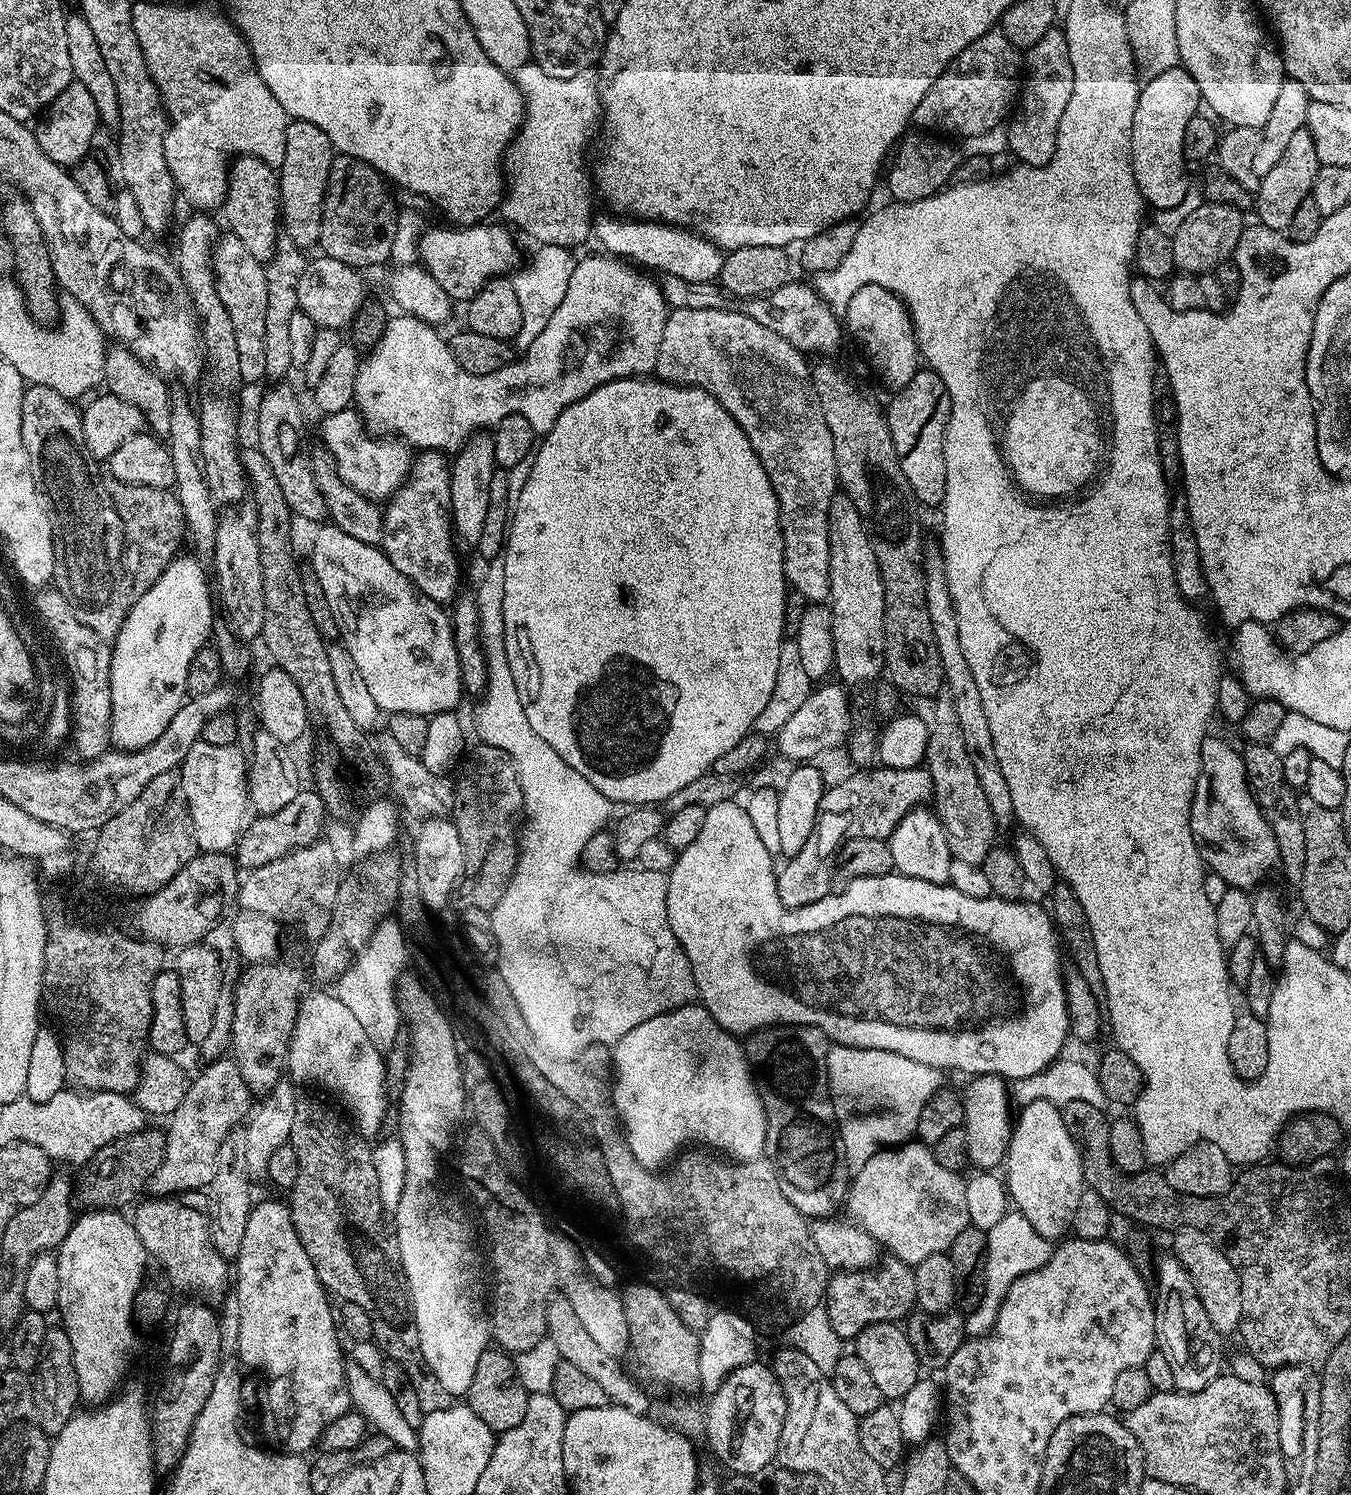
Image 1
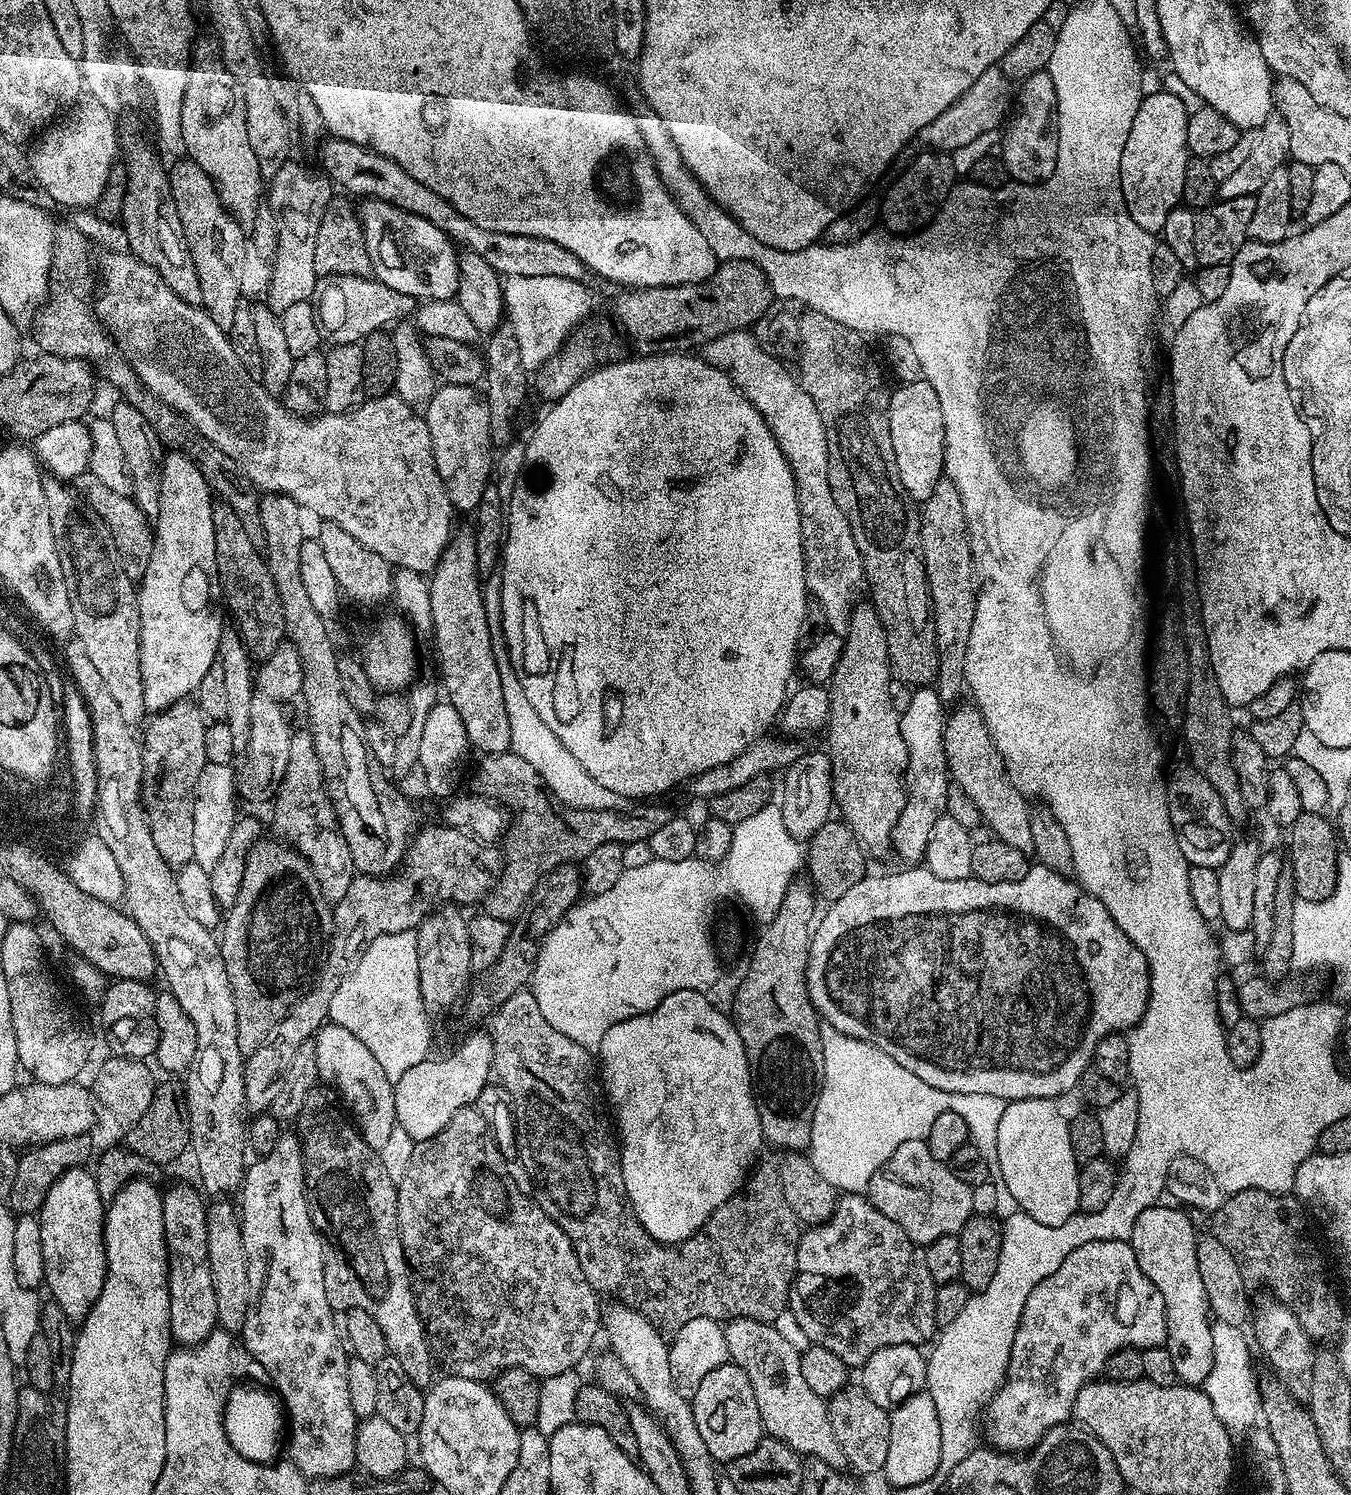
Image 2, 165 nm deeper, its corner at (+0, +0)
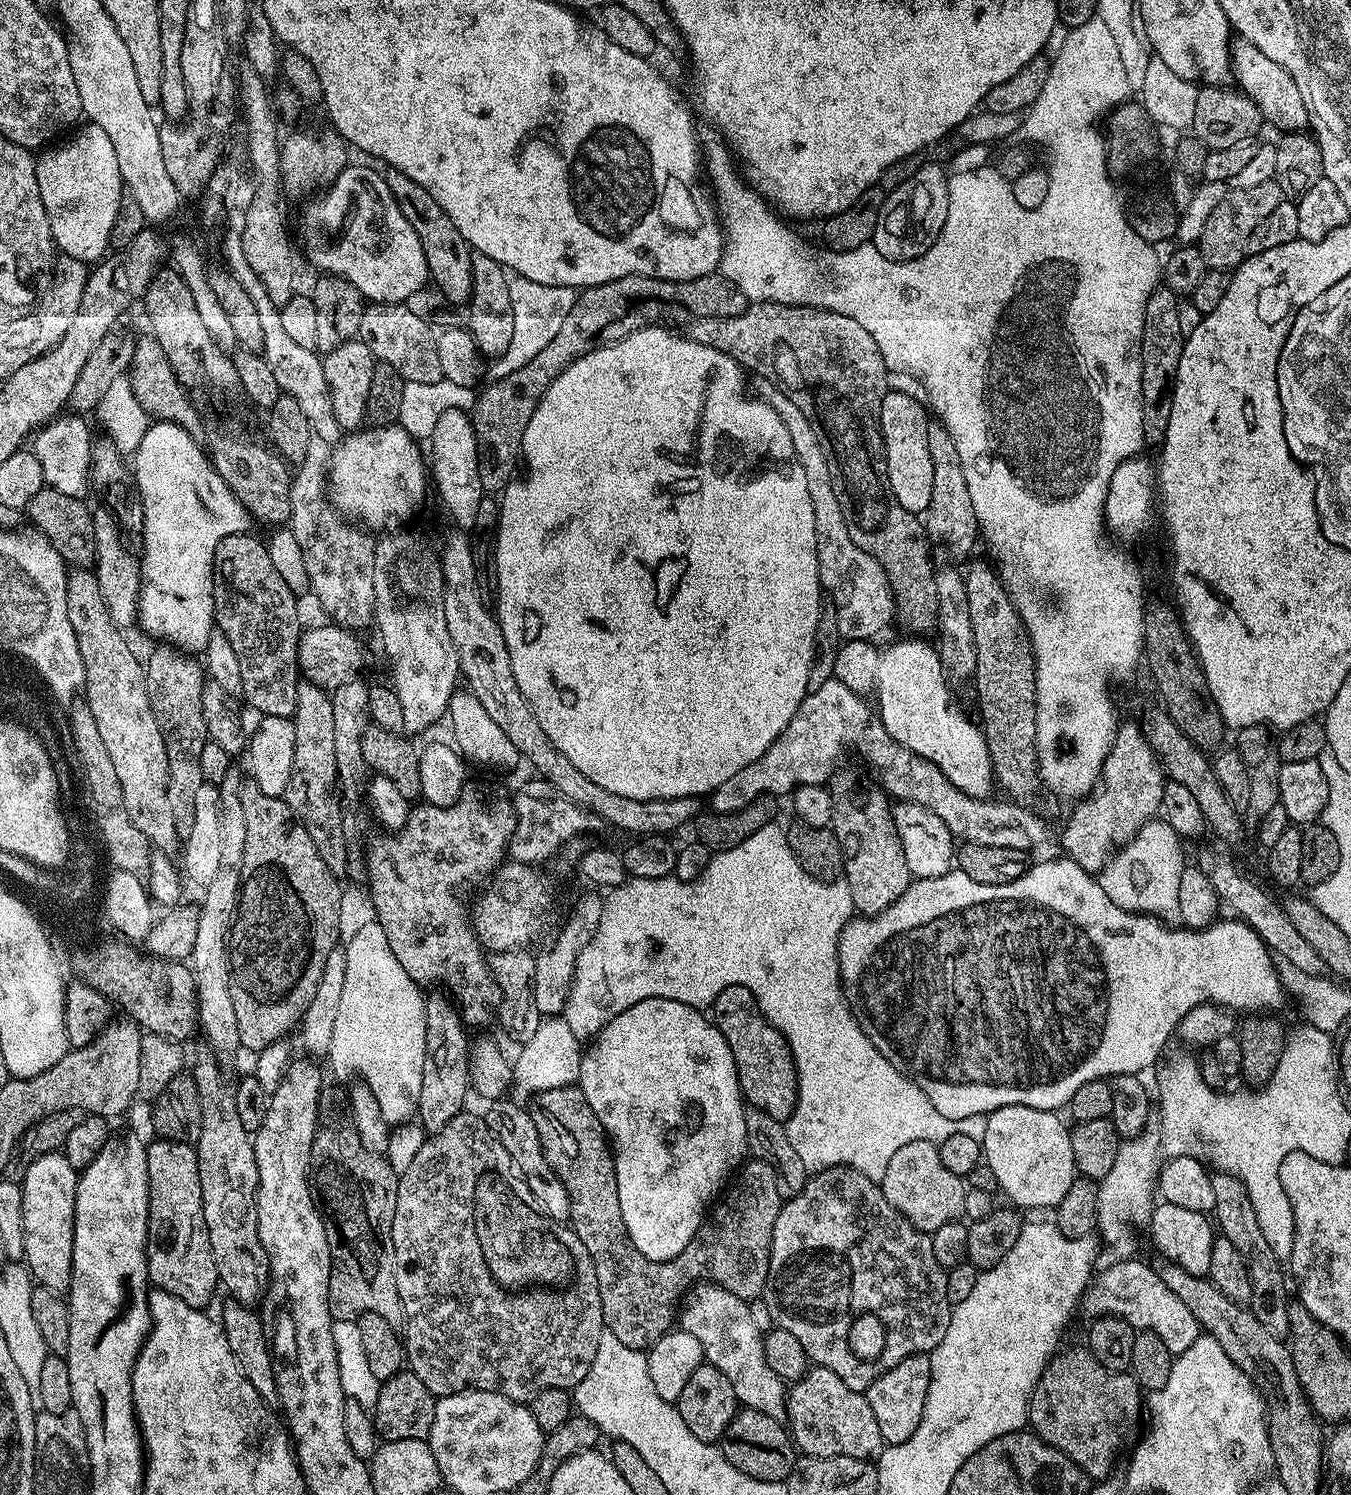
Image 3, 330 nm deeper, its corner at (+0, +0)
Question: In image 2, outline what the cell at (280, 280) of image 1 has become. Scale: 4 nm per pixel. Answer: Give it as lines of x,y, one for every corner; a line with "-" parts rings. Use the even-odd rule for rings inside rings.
290,158
266,184
266,208
272,211
272,224
276,227
276,257
272,260
266,303
277,314
294,306
294,302
312,300
315,294
318,277
314,270
314,246
322,214
334,199
334,185
323,171
313,168

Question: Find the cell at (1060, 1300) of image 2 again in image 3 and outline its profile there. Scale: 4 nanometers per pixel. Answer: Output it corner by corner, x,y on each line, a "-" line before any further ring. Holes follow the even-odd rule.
1140,1258
1116,1260
1099,1276
1100,1273
1089,1283
1082,1297
1082,1308
1089,1312
1089,1317
1117,1316
1137,1330
1158,1334
1173,1358
1190,1350
1201,1336
1202,1329
1194,1314
1190,1314
1189,1308
1162,1282
1159,1271
1143,1264

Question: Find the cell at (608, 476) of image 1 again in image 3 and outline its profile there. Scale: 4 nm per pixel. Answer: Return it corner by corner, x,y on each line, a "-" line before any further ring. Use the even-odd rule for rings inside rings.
645,326
634,330
626,338
604,348
594,350
582,358
578,358
546,390
546,394
538,402
534,410
534,418
530,418
530,426
526,426
522,438
522,464
528,467
528,477
524,484
513,482
504,489
500,506
500,523
496,526
496,559
494,561
494,589
496,588
496,608
494,615
500,621
502,638
506,638
506,650
510,654
510,666
514,670
514,682
518,682
518,690
531,704
532,713
538,718
538,726
546,730
546,738
590,782
598,782
610,794
622,794
625,798
634,799
672,799
695,796
707,797
720,786
726,778
731,778
744,766
761,758
770,749
786,726
790,718
808,696
812,680
812,659
816,656
816,631
820,628
820,575
818,574
818,538
814,534
814,506
810,506
810,490
806,490
806,474
802,474
802,466
794,454
794,442
790,442
790,433
786,430
786,422
778,418
778,414
769,404
759,398
744,393
745,369
740,367
733,356
722,354
722,350
714,350
714,346
702,346
702,342
694,342
687,335
675,336
664,328

